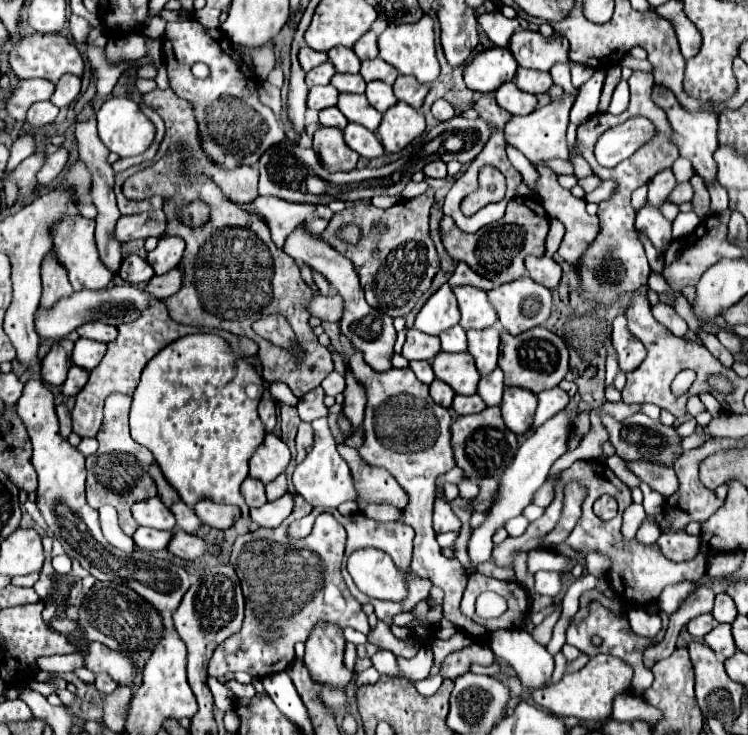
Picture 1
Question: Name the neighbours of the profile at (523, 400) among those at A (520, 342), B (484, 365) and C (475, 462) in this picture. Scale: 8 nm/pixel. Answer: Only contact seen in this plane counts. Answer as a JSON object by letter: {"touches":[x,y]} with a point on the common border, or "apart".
{"A":{"touches":[522,386]},"B":"apart","C":{"touches":[505,423]}}

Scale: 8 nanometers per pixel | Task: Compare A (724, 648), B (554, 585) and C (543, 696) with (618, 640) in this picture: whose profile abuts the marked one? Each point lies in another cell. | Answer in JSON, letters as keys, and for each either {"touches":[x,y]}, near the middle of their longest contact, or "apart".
{"A":"apart","B":"apart","C":{"touches":[621,660]}}

